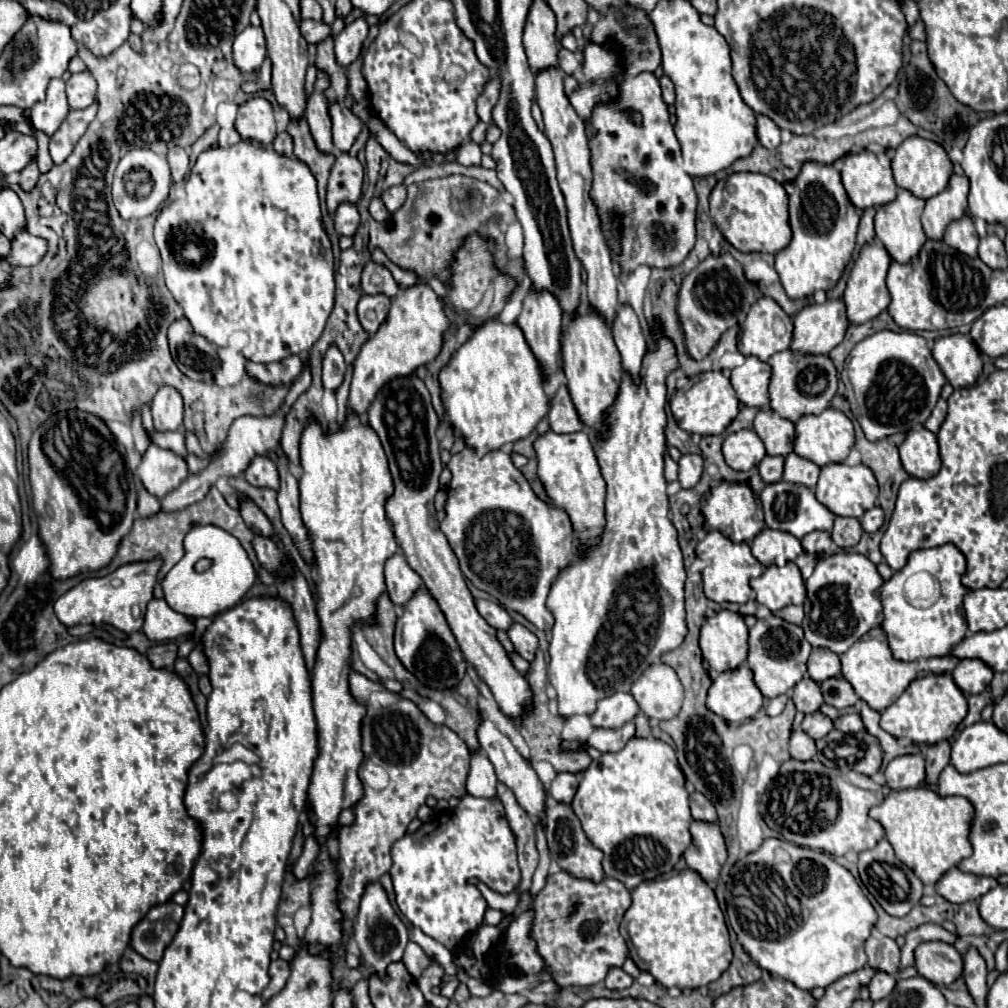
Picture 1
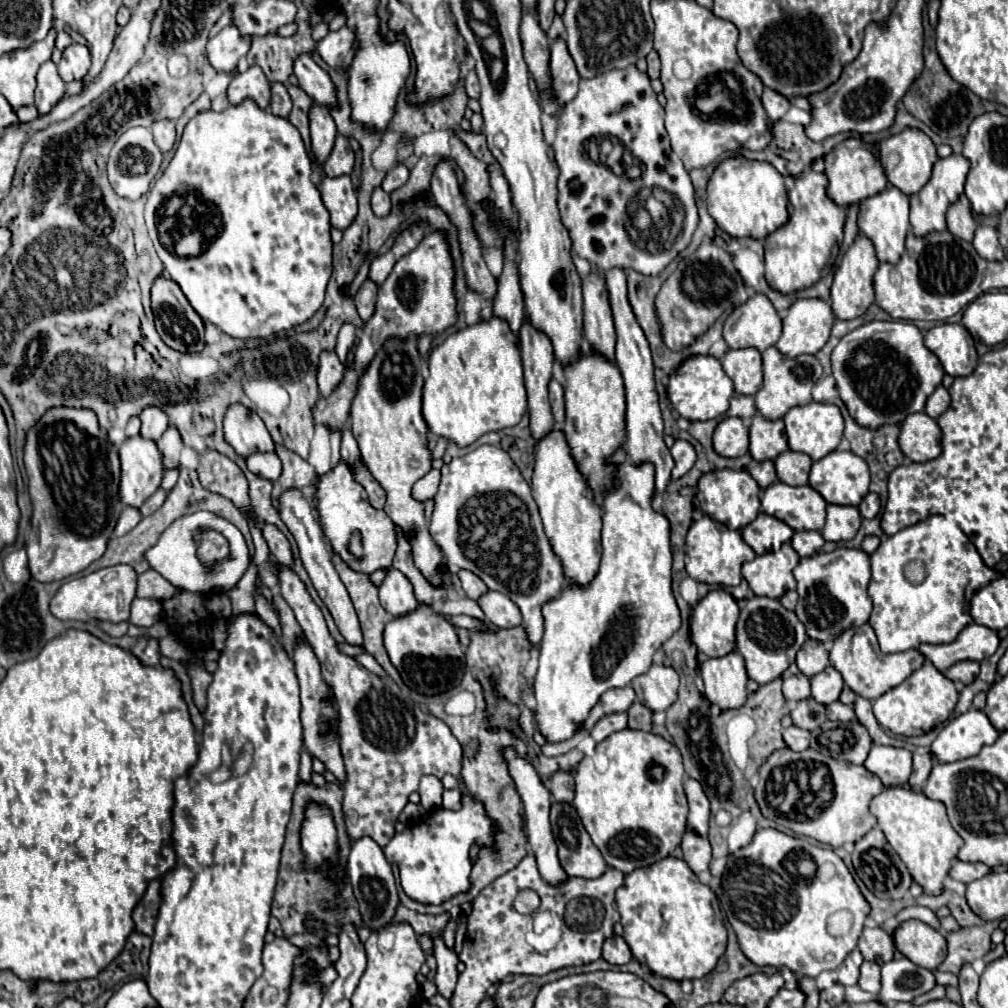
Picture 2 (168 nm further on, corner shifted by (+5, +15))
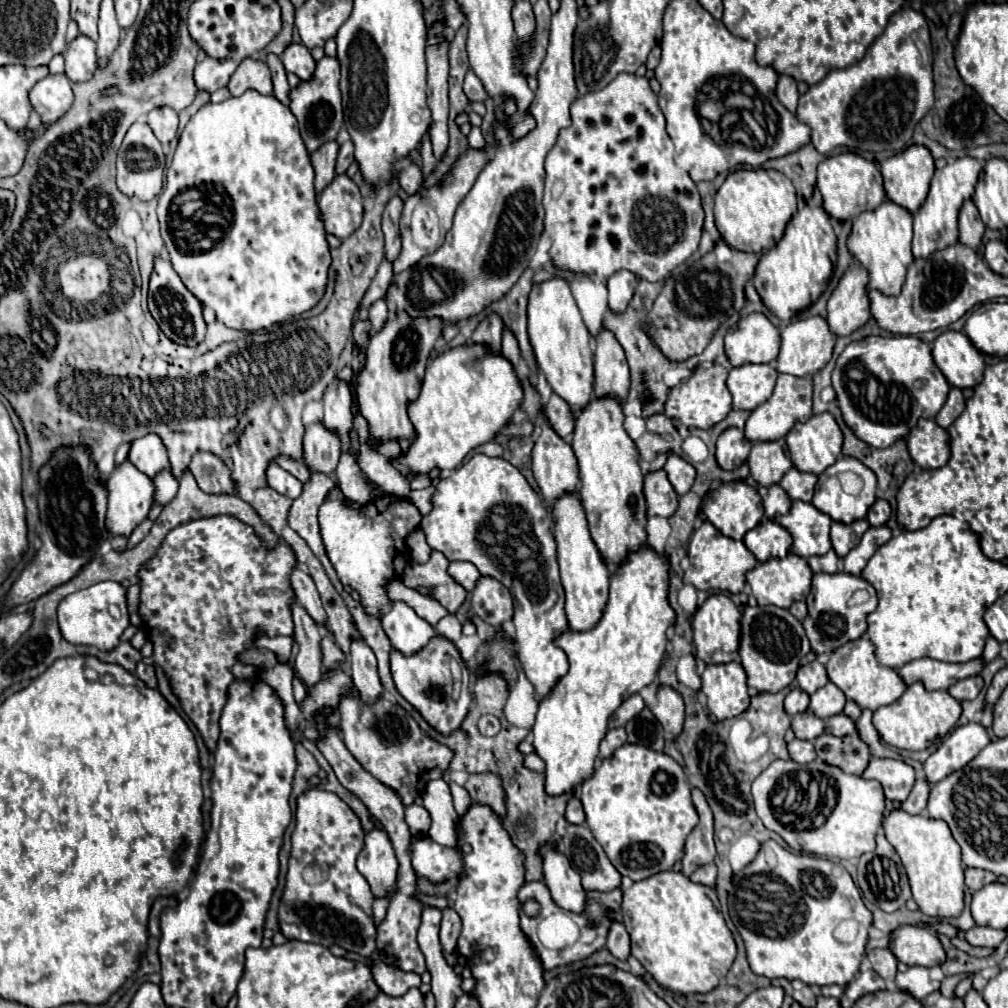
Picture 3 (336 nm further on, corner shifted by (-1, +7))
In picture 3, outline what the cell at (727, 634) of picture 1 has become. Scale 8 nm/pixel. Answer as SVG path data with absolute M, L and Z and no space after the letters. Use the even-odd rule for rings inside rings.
M723 594L709 596L703 606L693 614L693 646L697 650L697 656L705 664L727 664L739 660L739 622L741 612L739 608Z

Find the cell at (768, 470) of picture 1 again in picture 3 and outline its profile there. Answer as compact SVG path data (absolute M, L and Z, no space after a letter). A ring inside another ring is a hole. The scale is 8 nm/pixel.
M773 484L769 488L757 488L761 498L763 498L763 506L765 506L765 516L767 518L775 518L781 516L783 512L787 512L787 508L791 508L791 498L787 496L787 492Z

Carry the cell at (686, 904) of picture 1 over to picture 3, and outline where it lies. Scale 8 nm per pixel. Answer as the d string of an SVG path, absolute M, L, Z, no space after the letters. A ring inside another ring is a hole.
M659 872L641 882L635 882L623 892L621 918L631 936L631 954L643 964L643 968L667 990L675 994L707 994L711 992L729 972L735 960L735 940L725 924L723 914L715 908L711 898L705 894L705 886L691 882L683 872Z

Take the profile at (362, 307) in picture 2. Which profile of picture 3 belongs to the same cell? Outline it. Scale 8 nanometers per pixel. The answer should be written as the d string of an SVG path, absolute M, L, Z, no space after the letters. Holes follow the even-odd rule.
M377 300L377 302L369 308L369 320L371 320L375 332L383 328L383 324L387 322L387 304L385 304L385 300Z

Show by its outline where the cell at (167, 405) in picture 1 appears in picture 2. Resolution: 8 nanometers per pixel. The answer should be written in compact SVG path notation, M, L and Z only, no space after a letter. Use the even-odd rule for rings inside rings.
M147 406L141 412L141 436L149 438L153 442L159 440L159 436L167 430L169 426L169 418L165 416L165 412L161 412L161 408L157 406Z

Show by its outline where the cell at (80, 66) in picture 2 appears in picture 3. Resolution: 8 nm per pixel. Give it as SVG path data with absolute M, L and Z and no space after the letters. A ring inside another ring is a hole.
M79 34L73 42L67 44L63 58L65 58L65 76L71 82L85 82L93 76L97 68L95 42L89 36Z

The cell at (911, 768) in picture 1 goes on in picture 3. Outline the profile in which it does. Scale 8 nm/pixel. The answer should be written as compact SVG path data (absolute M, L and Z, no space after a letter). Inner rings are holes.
M871 758L861 776L877 780L883 786L885 798L891 802L903 802L915 784L915 770L901 760L889 758Z

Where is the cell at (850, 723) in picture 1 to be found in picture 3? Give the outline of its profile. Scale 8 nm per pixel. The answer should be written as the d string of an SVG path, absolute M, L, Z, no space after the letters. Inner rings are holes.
M837 714L825 720L825 732L831 736L849 736L855 732L855 722L845 714Z

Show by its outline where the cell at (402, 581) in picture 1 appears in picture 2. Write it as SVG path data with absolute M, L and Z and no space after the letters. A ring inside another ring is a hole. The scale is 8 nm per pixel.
M391 568L385 576L385 580L379 586L379 600L381 606L391 616L401 616L417 608L417 598L413 596L413 584L409 584L409 578L395 568Z

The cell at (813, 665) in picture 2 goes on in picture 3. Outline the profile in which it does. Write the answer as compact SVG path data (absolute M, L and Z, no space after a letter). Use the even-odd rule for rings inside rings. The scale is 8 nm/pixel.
M809 662L809 664L805 664L805 666L801 666L799 668L799 672L797 672L797 682L799 682L799 688L801 690L805 690L807 694L813 694L815 690L819 690L819 688L823 688L827 682L829 682L829 678L827 678L827 670L825 670L825 666L821 664L821 662Z

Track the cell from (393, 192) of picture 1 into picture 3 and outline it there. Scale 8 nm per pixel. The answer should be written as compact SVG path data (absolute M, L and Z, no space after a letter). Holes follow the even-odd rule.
M415 162L405 164L403 170L399 172L399 186L403 188L405 194L415 194L415 192L423 186L423 172L421 172L421 166L417 166Z

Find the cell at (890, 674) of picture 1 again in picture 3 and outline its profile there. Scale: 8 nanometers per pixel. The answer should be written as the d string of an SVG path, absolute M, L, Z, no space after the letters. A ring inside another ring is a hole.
M861 636L861 638L853 640L853 642L847 642L845 646L833 650L825 668L827 668L829 680L837 688L841 688L843 694L849 700L853 700L861 708L869 708L869 710L877 710L881 706L887 706L887 704L895 702L907 688L893 668L885 668L885 666L877 664L875 646L865 636Z

